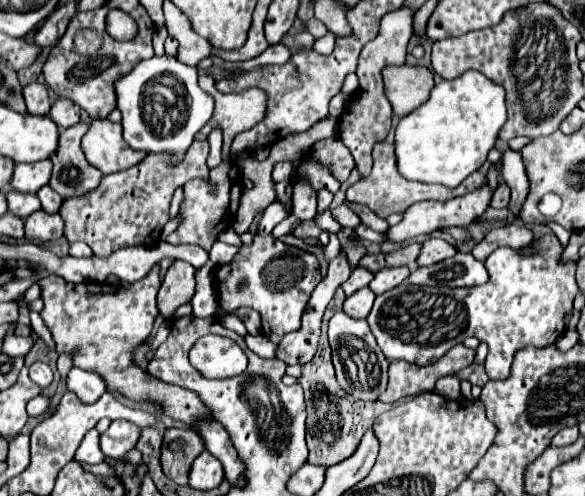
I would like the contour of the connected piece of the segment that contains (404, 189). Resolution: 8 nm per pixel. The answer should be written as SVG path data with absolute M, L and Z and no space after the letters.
M379 141L375 143L373 147L373 169L371 169L371 175L367 179L361 179L357 181L355 185L351 185L347 189L347 201L349 203L361 203L361 205L367 205L373 213L377 213L379 217L389 217L391 213L405 213L407 207L411 207L413 203L419 203L419 201L425 201L425 199L433 199L433 201L449 201L453 197L459 197L459 195L467 195L475 189L481 189L487 185L487 177L483 173L473 173L469 175L459 187L455 189L449 189L449 187L443 187L443 185L427 185L427 183L419 183L419 181L407 181L405 177L399 175L397 171L397 157L395 157L395 143L391 141Z

